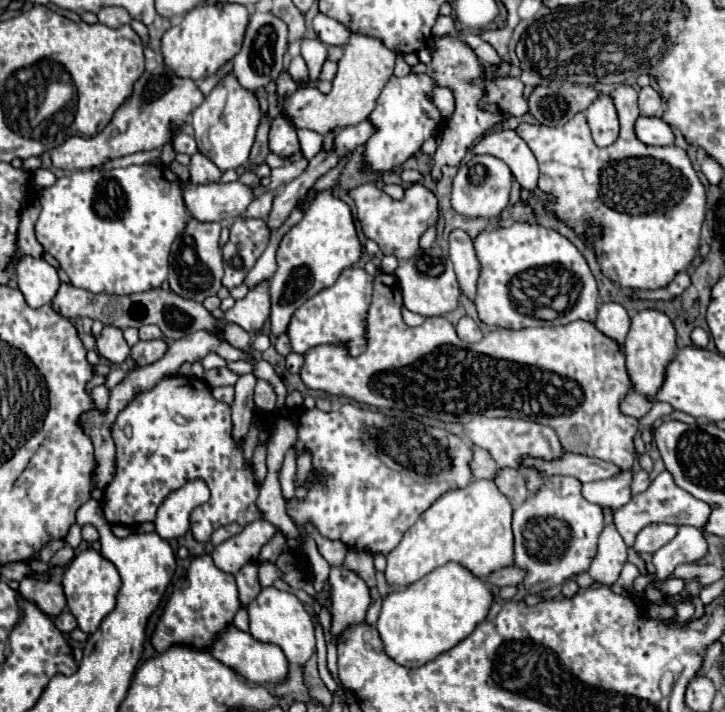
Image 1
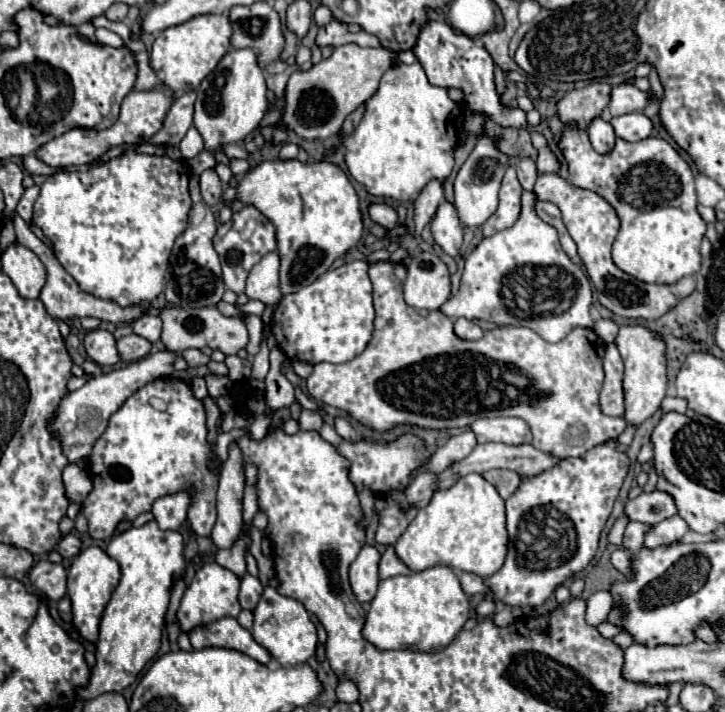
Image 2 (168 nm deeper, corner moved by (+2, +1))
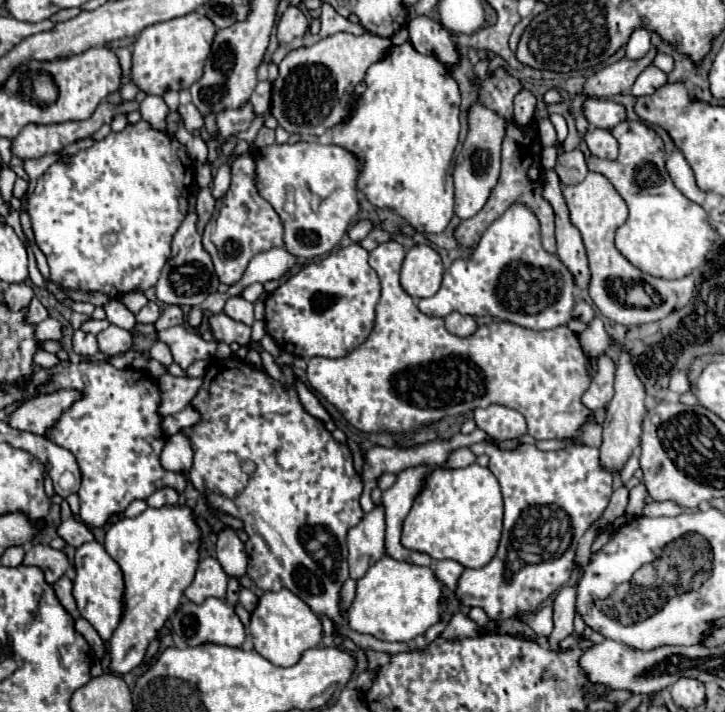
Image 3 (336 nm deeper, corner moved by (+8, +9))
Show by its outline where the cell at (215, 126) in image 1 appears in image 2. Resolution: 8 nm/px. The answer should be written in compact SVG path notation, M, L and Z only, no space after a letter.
M231 48L217 68L199 84L197 100L195 100L195 116L193 124L205 140L205 148L211 152L213 148L221 148L227 142L243 140L267 112L267 86L265 86L265 70L259 66L257 54L251 48L235 50Z

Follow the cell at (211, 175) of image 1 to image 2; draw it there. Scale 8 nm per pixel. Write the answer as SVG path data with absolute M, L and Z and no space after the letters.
M209 168L201 174L201 196L203 196L207 206L219 206L221 204L223 186L221 186L221 180L213 168Z

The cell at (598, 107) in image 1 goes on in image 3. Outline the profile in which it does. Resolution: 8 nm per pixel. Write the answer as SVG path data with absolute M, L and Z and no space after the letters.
M589 128L583 136L587 148L599 158L615 158L617 156L617 140L609 130Z

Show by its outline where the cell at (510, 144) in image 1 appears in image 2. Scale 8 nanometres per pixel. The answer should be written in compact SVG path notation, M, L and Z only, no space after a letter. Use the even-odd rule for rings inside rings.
M556 173L539 176L533 191L537 192L539 200L551 200L559 206L561 216L563 216L563 224L565 224L567 232L571 234L571 238L575 240L575 244L579 248L579 256L585 264L589 280L593 282L593 286L597 290L597 300L601 302L603 308L607 308L613 314L627 318L627 320L643 318L647 322L653 322L657 318L661 318L663 314L667 314L667 310L675 308L679 304L679 300L687 298L695 290L695 278L693 276L685 276L677 284L669 284L669 286L643 284L643 282L631 278L629 274L625 274L623 270L619 270L615 266L615 262L611 258L611 246L613 246L615 236L621 228L621 222L619 222L619 216L615 214L615 208L603 196L595 194L593 190L583 190L583 188L571 186L569 180L561 178ZM627 284L637 286L637 290L641 290L643 296L637 298L637 294L627 294L625 292Z

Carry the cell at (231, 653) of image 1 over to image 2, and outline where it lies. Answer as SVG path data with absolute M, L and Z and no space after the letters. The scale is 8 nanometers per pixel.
M227 616L205 626L195 626L193 630L189 630L189 640L195 650L203 650L207 646L219 646L219 648L239 650L261 664L267 664L271 660L269 652L255 642L253 634L245 630L235 618Z

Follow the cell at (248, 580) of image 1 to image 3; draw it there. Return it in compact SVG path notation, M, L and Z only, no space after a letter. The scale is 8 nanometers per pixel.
M241 588L239 602L245 606L245 610L253 612L253 610L255 610L255 606L257 606L257 596L255 596L251 590L247 590L247 588Z

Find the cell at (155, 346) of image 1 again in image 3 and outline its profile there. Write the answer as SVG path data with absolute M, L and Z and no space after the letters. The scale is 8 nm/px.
M109 326L107 330L97 334L99 350L105 356L117 356L123 352L129 352L133 348L133 334L129 330L123 330L119 326Z

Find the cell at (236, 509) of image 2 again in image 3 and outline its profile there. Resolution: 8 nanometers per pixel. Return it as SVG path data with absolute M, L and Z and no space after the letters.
M225 526L217 534L217 560L229 576L241 578L247 572L247 552L233 528Z

